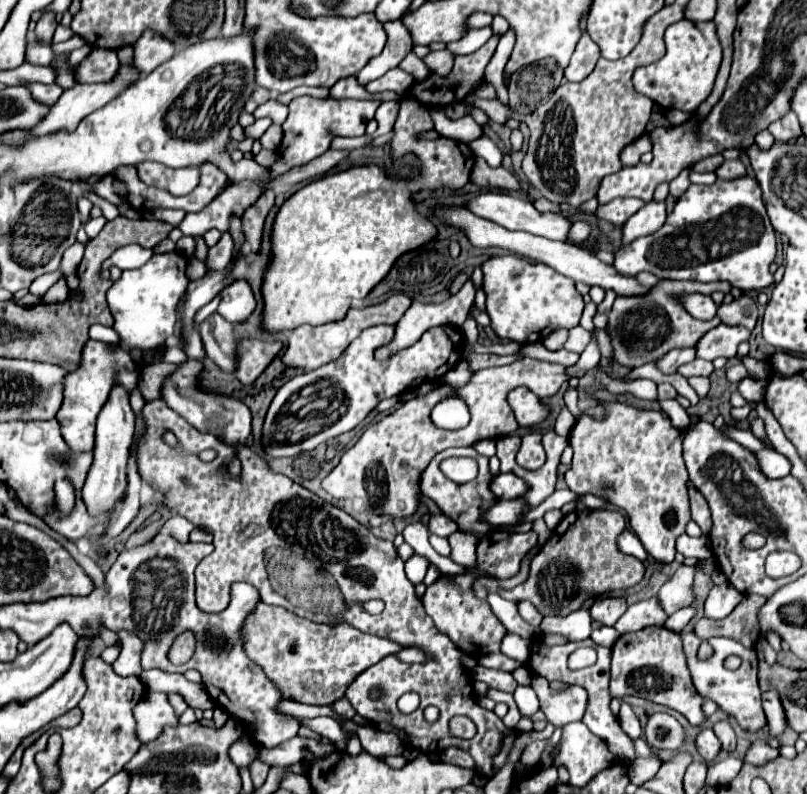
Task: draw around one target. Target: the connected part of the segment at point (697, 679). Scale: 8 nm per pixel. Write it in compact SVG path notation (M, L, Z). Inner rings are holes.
M693 631L681 633L681 639L683 639L687 665L689 665L697 693L701 693L701 697L715 701L727 715L735 717L745 731L759 731L761 727L765 727L767 719L765 719L765 713L761 707L761 689L757 685L757 653L755 653L755 649L745 649L741 643L727 639L727 637L713 637L713 639L709 639L709 645L713 647L715 653L709 659L699 661L697 651L699 651L701 639ZM727 655L739 655L741 657L743 663L737 671L727 671L723 667L723 659Z

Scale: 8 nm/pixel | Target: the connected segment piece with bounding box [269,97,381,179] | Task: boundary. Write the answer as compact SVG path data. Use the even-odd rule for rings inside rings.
M297 97L289 103L289 117L283 123L283 141L277 149L279 157L269 167L269 177L277 177L287 173L295 165L305 165L311 159L323 155L333 137L359 137L365 133L367 123L373 119L381 101L377 99L329 99L317 101L313 97Z

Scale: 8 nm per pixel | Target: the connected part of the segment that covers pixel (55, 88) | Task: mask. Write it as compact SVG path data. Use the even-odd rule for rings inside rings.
M31 83L31 85L27 85L27 87L29 87L29 91L33 93L33 97L35 97L37 101L45 103L45 105L53 105L53 103L57 103L57 99L59 99L61 93L63 93L63 89L61 89L59 85L55 85L55 83L51 83L51 85Z

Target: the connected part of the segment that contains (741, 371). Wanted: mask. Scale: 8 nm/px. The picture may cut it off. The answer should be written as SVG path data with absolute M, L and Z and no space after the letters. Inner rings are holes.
M741 361L735 363L735 365L727 371L727 379L729 379L731 383L739 383L739 381L745 379L745 377L753 377L753 373L749 373L747 367L745 367Z

